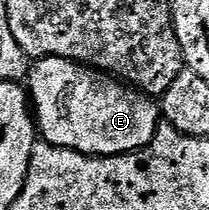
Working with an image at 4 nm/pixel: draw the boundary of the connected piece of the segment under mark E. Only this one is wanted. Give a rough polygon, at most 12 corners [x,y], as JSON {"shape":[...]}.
{"shape":[[51,57],[26,89],[43,144],[136,153],[161,106],[107,73]]}

